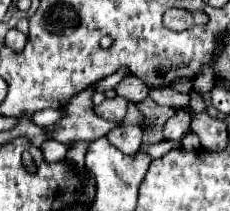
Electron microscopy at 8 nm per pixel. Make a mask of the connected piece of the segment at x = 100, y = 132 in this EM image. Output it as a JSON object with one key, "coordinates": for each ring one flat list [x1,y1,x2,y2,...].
{"coordinates":[[86,88,84,92,76,94,66,106,66,116,54,124,46,126,50,138,58,142,68,140,84,140,94,142,102,136,106,136,110,130,114,130,120,124,112,124,110,120,98,118,92,110,92,88]]}

